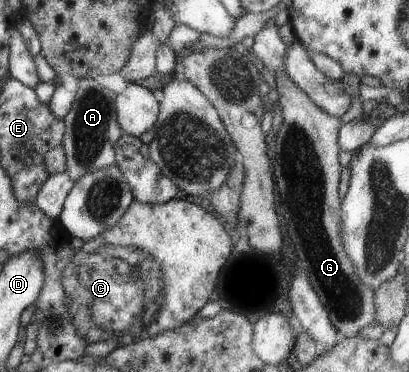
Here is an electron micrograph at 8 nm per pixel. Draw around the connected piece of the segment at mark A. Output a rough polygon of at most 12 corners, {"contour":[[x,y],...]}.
{"contour":[[75,82],[63,118],[73,182],[115,162],[123,133],[114,91]]}

